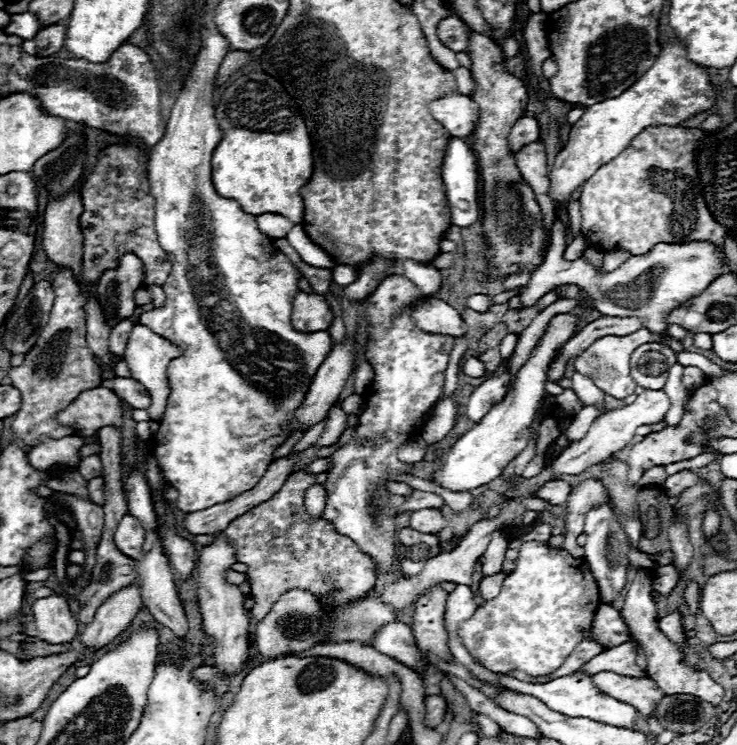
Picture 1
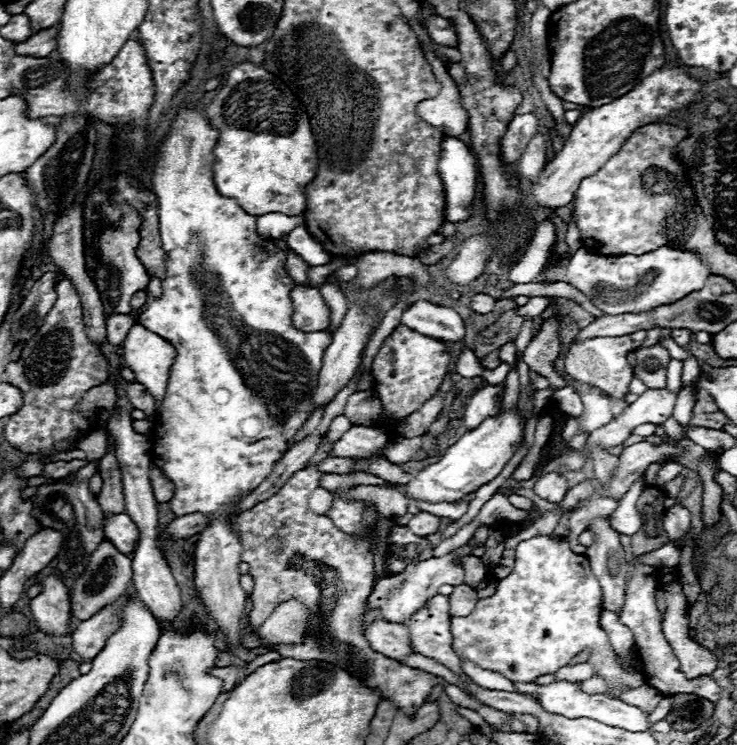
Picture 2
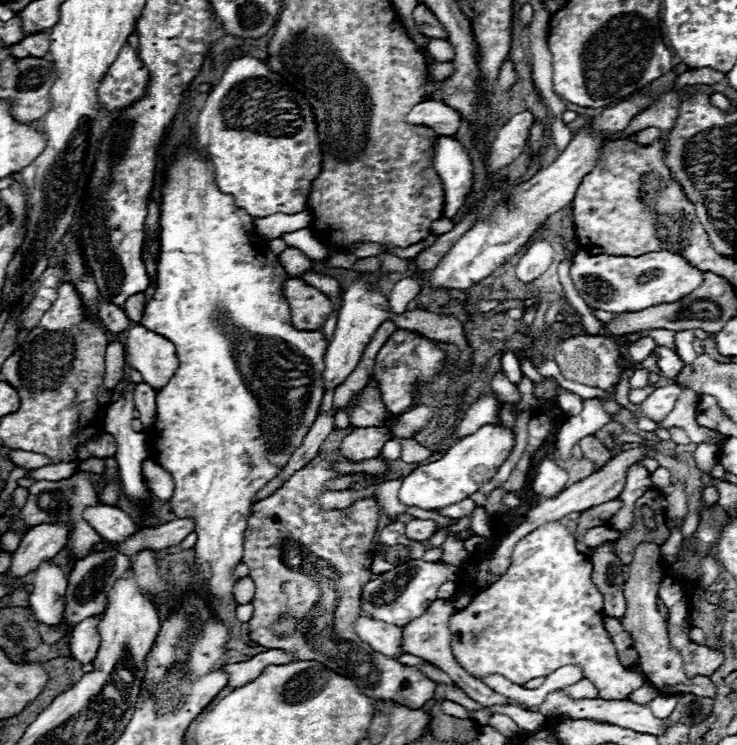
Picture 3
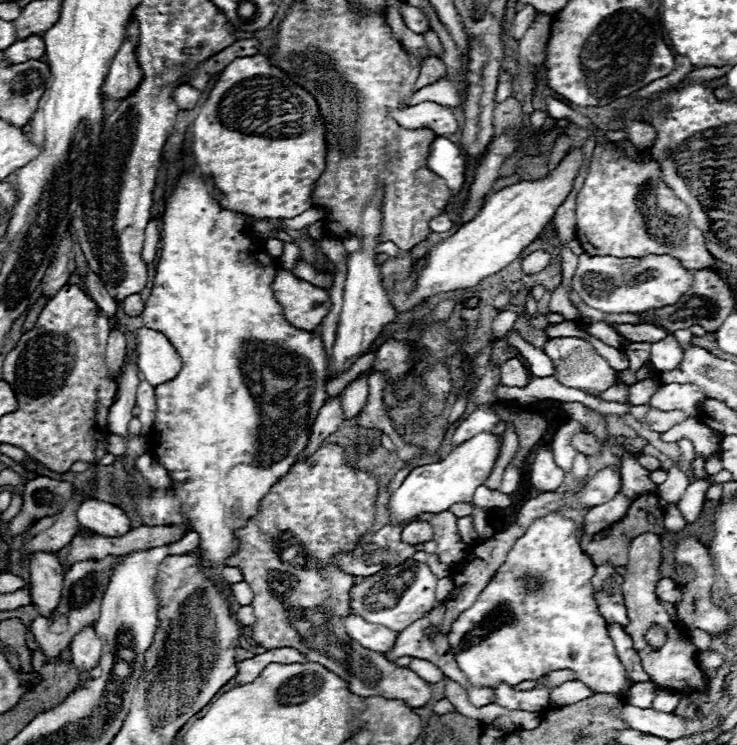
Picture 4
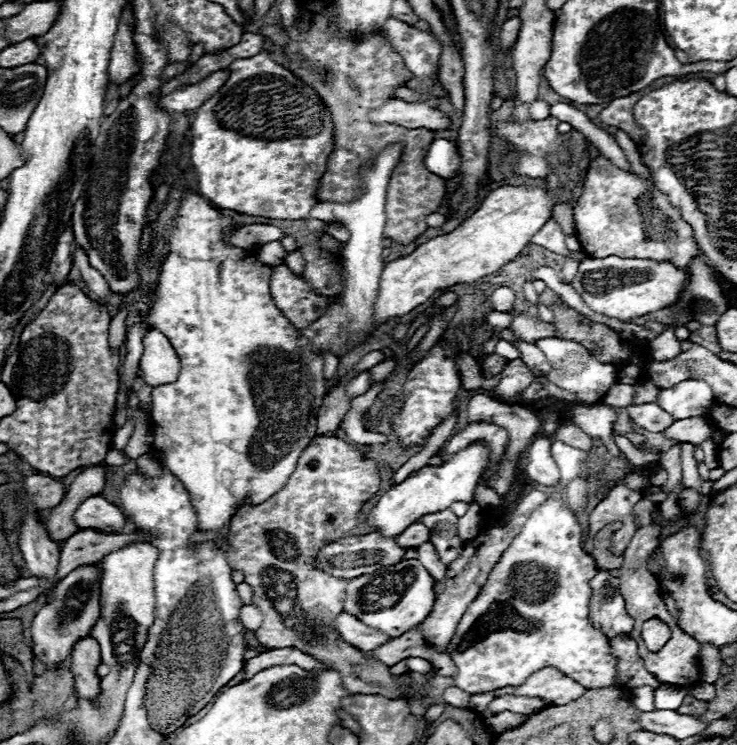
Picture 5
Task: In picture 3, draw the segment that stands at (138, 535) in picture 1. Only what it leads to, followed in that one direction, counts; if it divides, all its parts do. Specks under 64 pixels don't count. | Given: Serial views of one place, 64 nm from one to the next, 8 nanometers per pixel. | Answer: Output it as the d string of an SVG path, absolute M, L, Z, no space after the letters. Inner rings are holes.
M104 504L88 506L88 508L84 508L82 518L90 526L94 526L94 530L98 530L98 534L102 534L102 538L106 538L110 542L122 542L122 538L128 538L138 528L132 522L132 518L116 506L104 506Z

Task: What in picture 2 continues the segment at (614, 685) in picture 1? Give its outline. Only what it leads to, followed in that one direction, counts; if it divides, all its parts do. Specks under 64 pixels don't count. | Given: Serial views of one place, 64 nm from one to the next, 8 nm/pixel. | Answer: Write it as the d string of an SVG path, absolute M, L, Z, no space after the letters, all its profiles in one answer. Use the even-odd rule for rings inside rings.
M588 678L584 682L580 682L580 690L586 694L602 694L606 690L606 682L602 678ZM650 684L640 686L640 688L632 688L632 690L626 690L620 694L620 700L634 704L634 706L642 706L642 710L646 710L648 714L654 710L654 706L658 704L660 698L662 698L662 692Z

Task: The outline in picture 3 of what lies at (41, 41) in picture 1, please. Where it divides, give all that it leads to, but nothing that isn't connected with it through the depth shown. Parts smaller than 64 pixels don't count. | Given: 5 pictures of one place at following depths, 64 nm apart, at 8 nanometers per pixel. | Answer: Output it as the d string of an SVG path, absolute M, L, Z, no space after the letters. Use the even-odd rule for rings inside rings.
M42 32L42 34L30 34L24 40L20 40L18 44L12 44L10 46L10 54L14 58L28 58L28 56L42 58L42 56L48 54L46 42L48 42L48 34L46 32Z

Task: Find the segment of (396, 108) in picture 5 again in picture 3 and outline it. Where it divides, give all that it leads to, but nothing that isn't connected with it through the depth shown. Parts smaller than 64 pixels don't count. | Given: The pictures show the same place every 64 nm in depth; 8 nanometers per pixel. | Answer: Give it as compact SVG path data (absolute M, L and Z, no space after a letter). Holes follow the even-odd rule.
M438 100L432 104L416 104L404 118L408 124L428 126L438 136L452 136L460 128L460 112L450 108L446 102Z

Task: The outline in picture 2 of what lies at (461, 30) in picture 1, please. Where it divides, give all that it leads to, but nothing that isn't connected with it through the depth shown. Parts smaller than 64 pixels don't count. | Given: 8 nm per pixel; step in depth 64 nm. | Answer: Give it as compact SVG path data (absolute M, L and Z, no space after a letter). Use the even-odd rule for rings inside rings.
M428 16L426 18L426 26L428 26L428 34L436 44L444 44L444 46L456 46L456 34L454 28L450 26L450 22L446 22L440 16Z

